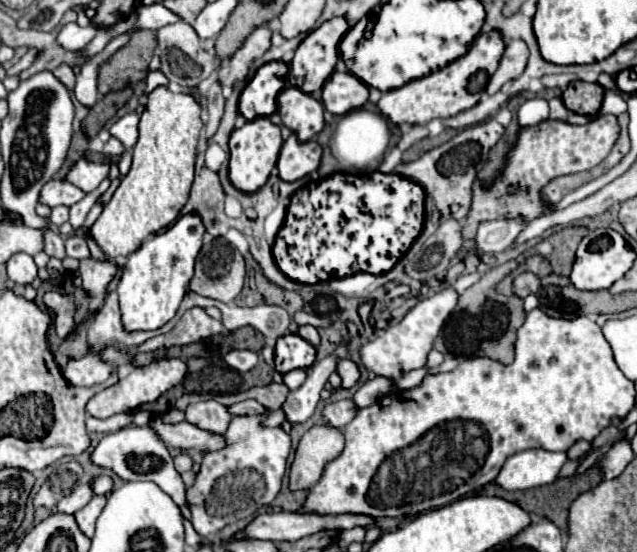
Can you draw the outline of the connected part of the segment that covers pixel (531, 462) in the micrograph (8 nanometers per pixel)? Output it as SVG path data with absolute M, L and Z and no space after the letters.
M524 450L506 458L494 484L504 490L528 490L552 484L566 460L566 452Z

